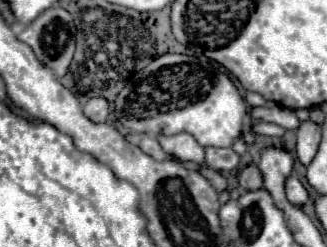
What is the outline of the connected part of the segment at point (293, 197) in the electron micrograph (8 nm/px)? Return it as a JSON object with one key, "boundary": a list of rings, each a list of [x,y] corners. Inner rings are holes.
{"boundary":[[[289,176],[285,180],[285,194],[287,194],[287,200],[295,206],[301,206],[307,202],[307,190],[303,188],[303,184],[295,176]]]}

